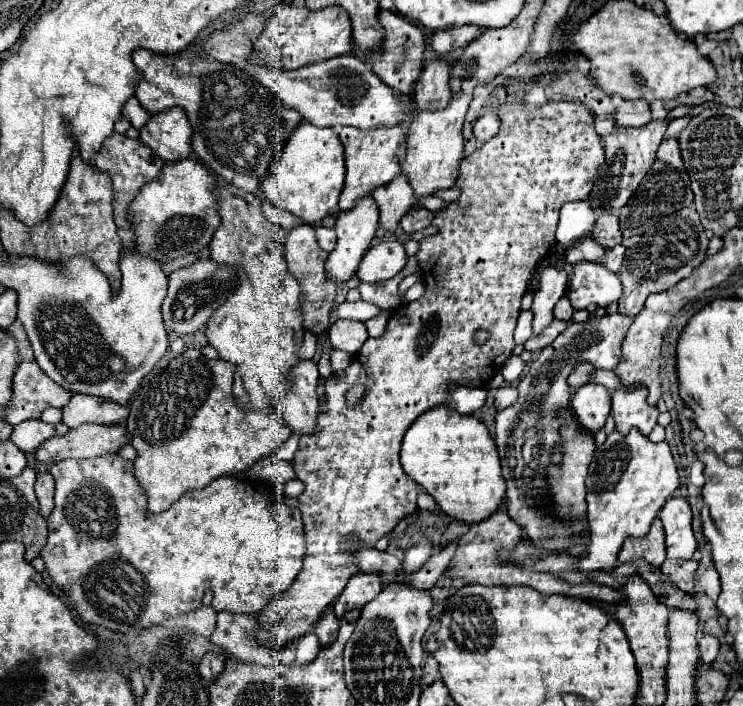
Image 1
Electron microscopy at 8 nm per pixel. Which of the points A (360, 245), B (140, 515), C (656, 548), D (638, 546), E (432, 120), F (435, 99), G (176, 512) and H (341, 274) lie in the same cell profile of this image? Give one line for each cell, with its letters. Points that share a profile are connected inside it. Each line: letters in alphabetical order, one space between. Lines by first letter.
A H
B G
C D
E
F

